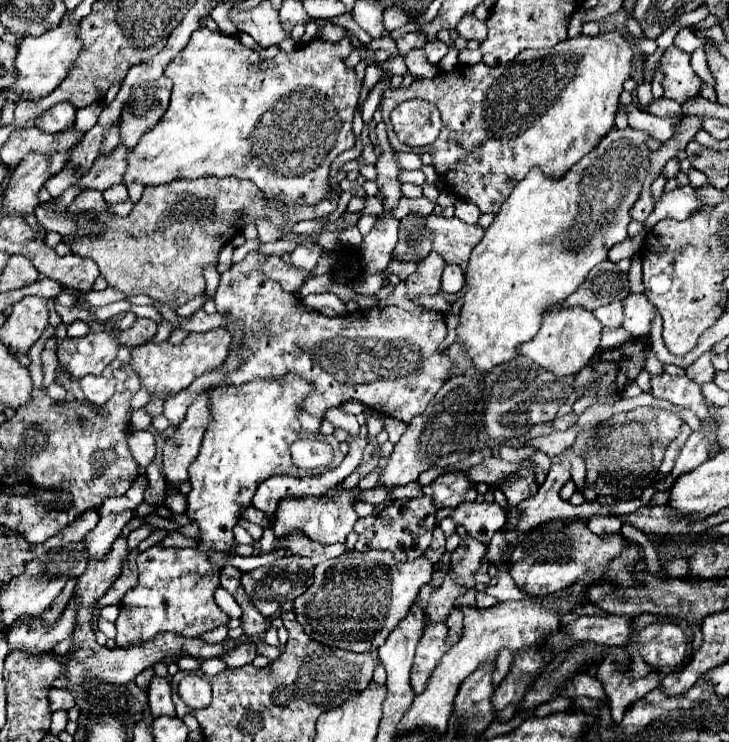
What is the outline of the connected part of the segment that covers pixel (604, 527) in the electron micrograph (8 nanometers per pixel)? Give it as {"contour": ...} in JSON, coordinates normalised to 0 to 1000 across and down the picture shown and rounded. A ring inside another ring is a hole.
{"contour":[[[812,695],[807,701],[807,712],[818,720],[818,722],[837,722],[837,720],[850,720],[853,704],[845,695]]]}

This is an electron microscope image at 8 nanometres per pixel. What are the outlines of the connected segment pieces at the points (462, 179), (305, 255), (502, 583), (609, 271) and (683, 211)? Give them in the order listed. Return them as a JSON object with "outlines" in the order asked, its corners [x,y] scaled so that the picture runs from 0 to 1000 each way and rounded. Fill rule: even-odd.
{"outlines":[[[[831,43],[831,46],[820,46],[820,49],[815,49],[815,51],[798,46],[798,49],[790,49],[790,51],[785,51],[785,54],[768,57],[765,62],[757,62],[757,65],[719,67],[719,70],[713,70],[713,73],[705,78],[705,84],[697,84],[694,89],[672,92],[672,89],[667,89],[664,84],[650,86],[650,89],[626,86],[623,94],[617,94],[617,97],[604,97],[604,100],[601,100],[598,105],[593,105],[593,108],[579,105],[579,108],[565,111],[562,119],[551,119],[551,116],[549,116],[549,119],[543,119],[543,121],[529,121],[527,129],[524,129],[524,159],[527,159],[529,170],[532,170],[532,186],[535,186],[535,191],[538,191],[538,197],[540,197],[543,202],[565,202],[575,209],[582,205],[590,205],[590,208],[593,208],[593,221],[595,221],[595,226],[598,226],[604,243],[609,245],[609,251],[612,251],[623,264],[628,261],[631,267],[639,267],[639,270],[650,272],[650,275],[658,280],[658,286],[675,286],[675,288],[680,290],[686,286],[689,272],[700,264],[700,259],[702,259],[702,253],[708,251],[708,245],[713,245],[713,243],[724,235],[727,226],[738,224],[741,229],[746,229],[749,237],[771,240],[771,237],[782,229],[782,224],[787,224],[801,208],[807,208],[807,202],[812,202],[815,197],[820,197],[820,189],[826,189],[826,186],[842,173],[842,159],[845,159],[845,151],[848,151],[848,143],[850,143],[848,129],[850,129],[850,124],[853,124],[856,108],[864,105],[867,75],[870,75],[870,67],[867,67],[867,59],[859,54],[859,49],[853,49],[850,43]],[[565,132],[576,132],[576,135],[587,135],[587,137],[598,140],[598,146],[601,146],[604,154],[606,154],[609,170],[606,170],[606,178],[604,178],[601,189],[595,189],[593,197],[560,199],[557,194],[549,194],[549,191],[546,191],[546,186],[543,186],[538,170],[535,170],[535,151],[540,148],[540,143],[546,143],[546,140],[554,137],[554,135],[565,135]]],[[[409,332],[409,334],[398,342],[398,353],[395,353],[395,358],[409,358],[412,364],[425,367],[425,364],[433,358],[439,342],[442,342],[442,334],[439,334],[439,332],[431,332],[431,334]]],[[[686,763],[683,771],[686,771],[686,782],[683,782],[680,790],[669,790],[669,801],[680,803],[683,809],[697,809],[697,806],[708,806],[708,809],[713,809],[713,806],[722,803],[716,795],[711,795],[711,792],[705,790],[705,782],[700,779],[697,765]]],[[[823,353],[798,385],[774,404],[774,412],[798,412],[804,418],[818,418],[842,404],[856,404],[864,396],[861,369],[856,369],[842,353]]],[[[938,251],[922,259],[911,259],[908,267],[903,270],[897,286],[889,291],[889,296],[883,299],[886,310],[894,310],[897,302],[914,291],[925,294],[925,296],[938,296],[944,294],[949,286],[955,286],[963,278],[960,267],[955,264],[949,251]]]]}

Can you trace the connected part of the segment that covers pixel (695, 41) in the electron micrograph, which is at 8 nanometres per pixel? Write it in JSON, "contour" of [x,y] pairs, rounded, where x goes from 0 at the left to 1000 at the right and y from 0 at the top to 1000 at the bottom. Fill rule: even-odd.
{"contour":[[[940,38],[930,44],[930,49],[927,49],[927,54],[923,55],[923,59],[925,62],[930,62],[933,67],[938,67],[938,70],[949,73],[952,67],[966,67],[971,57],[968,57],[966,51],[957,50],[947,39]]]}

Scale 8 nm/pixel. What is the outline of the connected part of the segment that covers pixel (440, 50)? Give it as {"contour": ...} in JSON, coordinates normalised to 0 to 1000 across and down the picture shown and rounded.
{"contour":[[[604,54],[601,57],[587,57],[582,62],[582,67],[584,67],[584,75],[587,75],[587,84],[593,84],[593,86],[601,86],[615,73],[615,62]]]}

